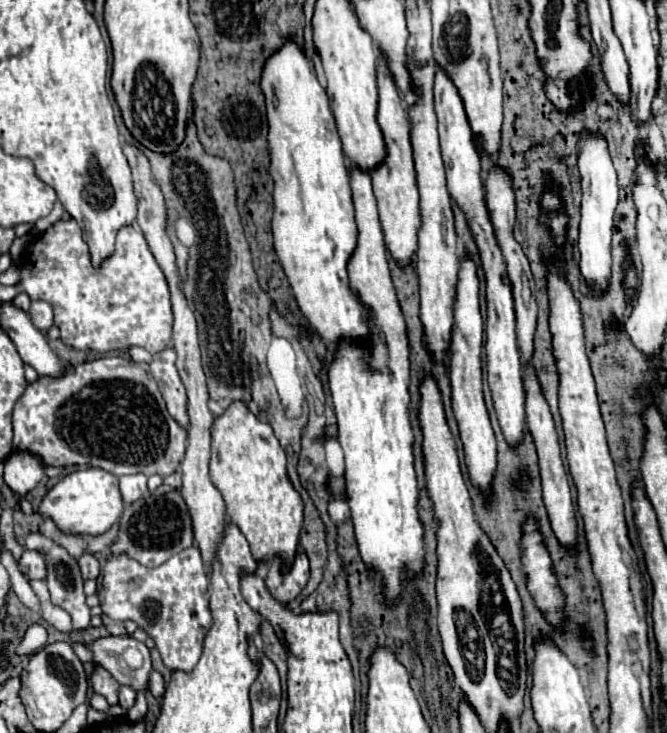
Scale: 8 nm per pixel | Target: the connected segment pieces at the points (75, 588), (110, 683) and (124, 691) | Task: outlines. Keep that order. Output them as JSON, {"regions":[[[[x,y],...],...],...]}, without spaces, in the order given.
{"regions":[[[[28,534],[26,538],[26,548],[34,548],[34,550],[40,550],[44,552],[46,556],[46,564],[48,564],[48,578],[46,578],[46,584],[48,584],[48,590],[50,590],[50,596],[52,596],[52,604],[66,610],[72,618],[72,624],[76,630],[88,630],[90,628],[90,610],[86,606],[86,596],[82,592],[82,576],[80,576],[80,568],[78,568],[78,562],[58,544],[54,544],[52,540],[44,538],[42,534]]],[[[98,666],[98,668],[94,670],[90,682],[92,682],[94,692],[96,692],[96,694],[102,694],[102,696],[108,700],[110,706],[118,704],[118,686],[120,686],[120,684],[116,682],[116,678],[114,678],[108,670],[104,670],[102,666]]],[[[122,686],[120,688],[120,706],[124,710],[130,710],[134,706],[134,702],[136,702],[136,692],[132,688],[128,688],[128,686]]]]}

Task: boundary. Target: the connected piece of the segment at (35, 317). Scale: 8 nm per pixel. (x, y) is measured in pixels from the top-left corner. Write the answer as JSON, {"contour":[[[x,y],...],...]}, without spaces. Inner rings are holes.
{"contour":[[[34,300],[30,306],[30,320],[34,322],[34,326],[40,332],[48,332],[54,324],[54,314],[52,314],[52,306],[48,302],[42,300]]]}

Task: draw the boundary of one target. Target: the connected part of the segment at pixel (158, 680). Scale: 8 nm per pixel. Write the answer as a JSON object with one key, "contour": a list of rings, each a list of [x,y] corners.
{"contour":[[[152,670],[152,674],[150,674],[150,692],[152,692],[152,696],[154,696],[158,702],[162,700],[164,690],[166,690],[166,684],[164,684],[162,676],[160,676],[156,670]]]}

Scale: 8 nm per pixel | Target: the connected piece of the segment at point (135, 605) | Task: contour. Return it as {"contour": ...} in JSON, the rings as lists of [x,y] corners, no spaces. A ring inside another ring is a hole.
{"contour":[[[196,546],[174,554],[158,568],[146,568],[128,554],[112,554],[108,550],[98,598],[106,616],[112,620],[134,620],[144,630],[156,642],[162,662],[172,672],[190,672],[198,664],[212,616],[208,574]]]}

